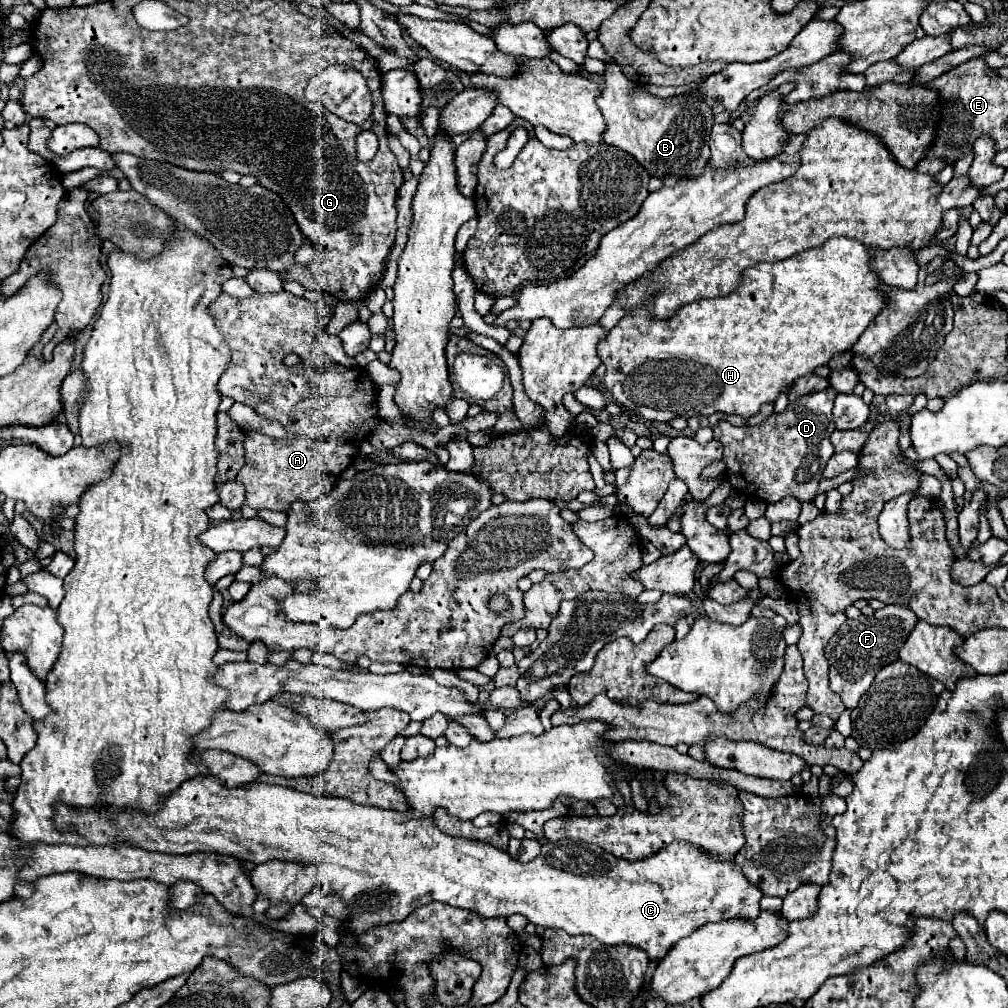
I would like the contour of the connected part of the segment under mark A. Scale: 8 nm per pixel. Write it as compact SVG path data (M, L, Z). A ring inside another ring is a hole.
M285 290L277 294L255 292L253 296L243 300L233 298L229 294L221 294L215 302L209 304L209 314L213 316L217 328L225 338L225 344L231 350L231 360L217 382L219 394L231 396L235 402L251 406L257 414L265 416L267 420L281 422L281 426L285 426L287 432L285 440L275 440L255 430L243 430L247 462L243 470L237 474L237 480L247 488L245 504L255 510L269 508L287 512L293 500L315 500L327 494L337 484L341 472L353 464L353 458L357 458L357 434L365 434L367 438L383 422L377 410L377 390L367 370L359 366L345 368L339 364L331 364L325 372L317 372L311 366L309 358L313 338L315 334L319 334L319 316L315 304L305 298L297 298ZM291 352L295 352L305 364L309 362L309 366L285 366L283 358Z

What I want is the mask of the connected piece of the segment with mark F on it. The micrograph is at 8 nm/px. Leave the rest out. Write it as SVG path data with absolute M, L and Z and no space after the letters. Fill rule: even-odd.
M885 606L875 610L871 616L861 616L857 620L847 620L837 634L825 646L825 658L829 662L829 682L831 690L841 696L845 708L853 710L865 690L873 684L873 678L881 666L899 658L899 650L907 640L909 632L917 624L917 616L909 608Z

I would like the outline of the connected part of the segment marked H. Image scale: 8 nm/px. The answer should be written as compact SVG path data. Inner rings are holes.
M829 238L823 246L819 248L809 248L797 256L791 256L787 260L775 262L775 264L757 264L751 266L743 272L743 282L741 286L731 292L725 298L713 298L713 300L699 300L699 302L691 302L685 304L677 310L675 316L667 318L667 320L659 320L655 316L649 316L649 312L645 308L635 308L631 312L625 314L625 318L621 318L619 324L609 330L609 334L597 345L597 351L602 363L607 366L607 374L605 374L605 388L615 396L617 404L631 408L633 412L639 412L639 416L647 422L669 422L675 416L681 418L691 418L697 414L709 416L713 412L725 412L725 414L737 414L741 418L751 418L753 414L759 412L761 404L765 402L773 402L779 394L779 390L783 386L793 384L797 378L811 374L817 366L823 366L829 362L829 358L837 352L845 352L853 346L853 342L857 342L857 338L863 334L863 330L871 324L871 320L881 312L883 302L885 302L885 294L877 290L879 286L879 278L873 276L873 272L869 270L869 248L857 240L851 238Z

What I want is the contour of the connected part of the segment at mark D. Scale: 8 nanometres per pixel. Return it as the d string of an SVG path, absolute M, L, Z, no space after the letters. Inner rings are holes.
M833 388L805 394L783 412L771 414L759 426L733 426L727 420L719 420L713 426L713 440L723 446L723 462L727 466L725 478L731 486L767 504L785 496L793 496L799 502L813 500L825 464L833 454L829 436L835 430L831 414L835 396L837 392Z

